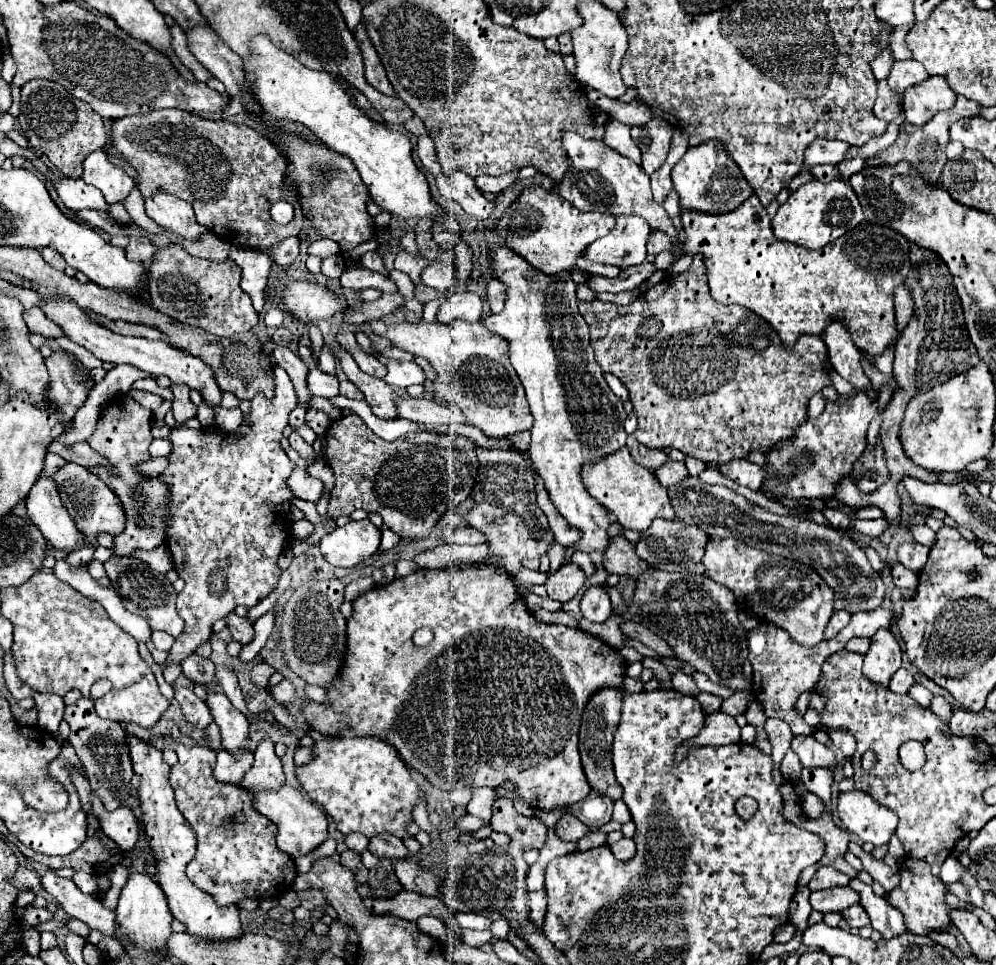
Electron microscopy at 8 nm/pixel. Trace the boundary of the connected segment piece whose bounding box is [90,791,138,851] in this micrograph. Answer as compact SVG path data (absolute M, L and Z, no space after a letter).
M92 791L90 793L90 803L92 803L92 813L98 817L104 833L116 841L116 845L124 851L134 849L138 841L138 821L132 815L128 807L118 807L116 811L106 811L100 797Z

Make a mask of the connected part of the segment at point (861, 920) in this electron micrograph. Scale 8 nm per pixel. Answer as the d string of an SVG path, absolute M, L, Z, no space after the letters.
M852 905L852 907L844 909L844 911L842 911L842 917L848 921L848 925L850 925L852 929L870 927L870 919L868 919L864 907L860 907L860 905Z

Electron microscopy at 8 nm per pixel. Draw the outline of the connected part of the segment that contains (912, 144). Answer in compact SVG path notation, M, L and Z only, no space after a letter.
M956 97L956 105L952 107L952 109L948 109L948 111L940 111L940 115L934 115L924 127L916 127L916 125L912 125L912 123L904 123L902 125L902 129L900 129L900 135L898 135L898 139L888 147L888 149L884 149L884 151L880 151L880 153L876 153L874 157L878 157L878 159L882 159L886 165L894 165L894 163L898 163L900 159L906 159L906 161L910 161L910 165L926 179L926 181L930 181L930 183L938 183L940 181L940 171L942 171L942 167L944 167L944 163L946 163L946 155L944 155L944 147L946 147L946 143L948 143L948 127L958 119L958 117L976 117L978 115L978 109L980 109L980 105L976 103L976 101L968 101L968 99L964 99L964 97Z

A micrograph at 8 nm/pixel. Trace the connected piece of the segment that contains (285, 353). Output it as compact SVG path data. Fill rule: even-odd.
M276 347L274 353L272 353L272 357L274 357L276 365L282 367L290 375L290 379L294 383L294 389L296 389L296 395L298 395L298 403L302 403L302 405L308 407L308 399L310 399L308 397L310 391L306 387L308 367L304 365L304 361L296 353L292 353L288 347Z

